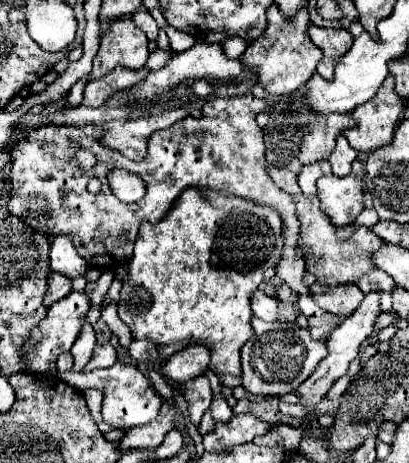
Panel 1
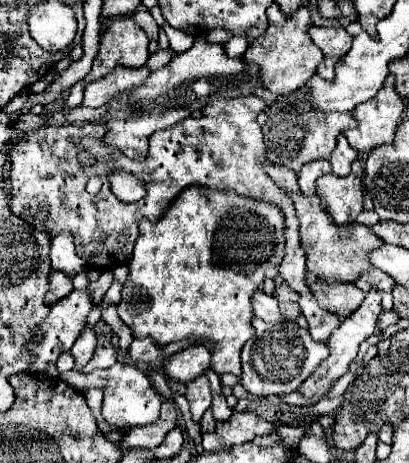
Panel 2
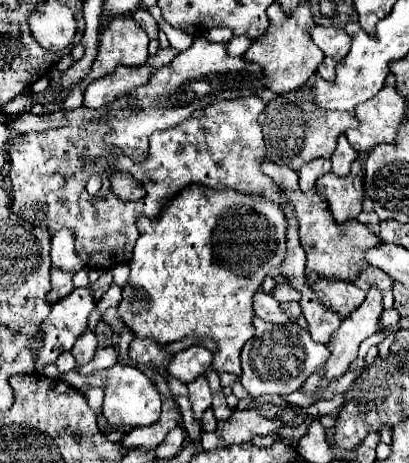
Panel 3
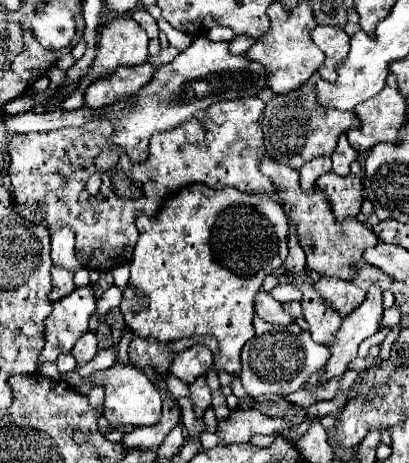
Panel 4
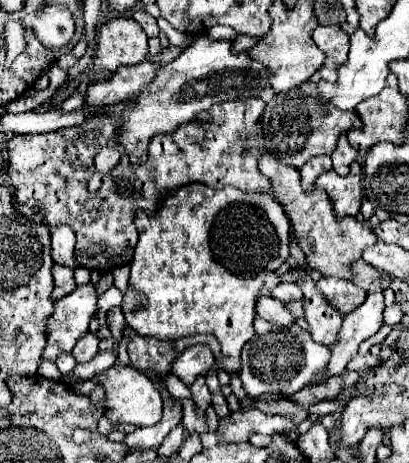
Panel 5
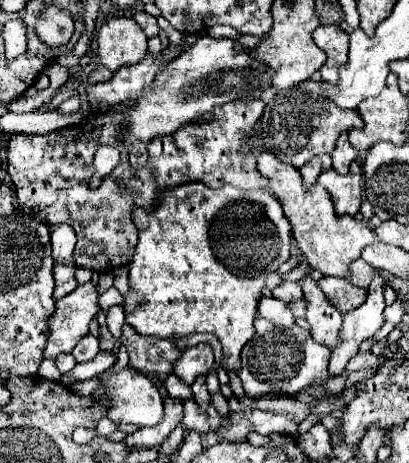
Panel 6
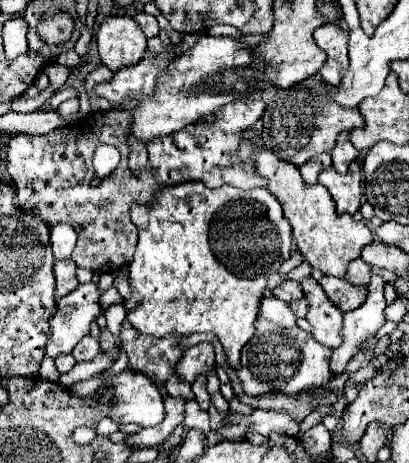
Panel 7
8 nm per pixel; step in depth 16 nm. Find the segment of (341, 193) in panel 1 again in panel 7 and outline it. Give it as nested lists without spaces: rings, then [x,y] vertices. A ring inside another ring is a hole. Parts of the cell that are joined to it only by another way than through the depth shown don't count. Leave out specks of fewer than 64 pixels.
[[[356,162],[350,164],[348,174],[338,174],[334,168],[324,170],[318,176],[318,182],[328,188],[332,200],[336,204],[338,214],[356,214],[360,208],[362,188],[360,188],[360,166]]]

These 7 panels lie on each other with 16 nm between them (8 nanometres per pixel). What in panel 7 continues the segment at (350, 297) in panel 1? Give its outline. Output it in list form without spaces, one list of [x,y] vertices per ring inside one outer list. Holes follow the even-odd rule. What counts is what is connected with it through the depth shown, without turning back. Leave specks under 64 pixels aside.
[[[324,276],[324,278],[320,278],[318,284],[326,292],[326,296],[338,306],[338,310],[342,310],[342,312],[350,312],[366,300],[366,288],[354,286],[344,278]]]

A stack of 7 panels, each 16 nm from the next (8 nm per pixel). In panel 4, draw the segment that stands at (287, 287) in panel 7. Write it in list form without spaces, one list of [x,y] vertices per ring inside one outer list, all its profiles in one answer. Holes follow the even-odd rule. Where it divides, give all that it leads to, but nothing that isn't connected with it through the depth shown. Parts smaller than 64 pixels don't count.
[[[284,282],[284,284],[278,284],[274,290],[272,290],[272,296],[278,300],[278,302],[292,302],[292,300],[300,300],[302,298],[302,292],[292,286],[290,282]]]

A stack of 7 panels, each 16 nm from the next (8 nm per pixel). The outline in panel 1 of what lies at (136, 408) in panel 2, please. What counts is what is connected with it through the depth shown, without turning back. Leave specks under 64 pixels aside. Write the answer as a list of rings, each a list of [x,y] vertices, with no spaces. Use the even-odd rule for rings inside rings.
[[[116,362],[110,368],[104,370],[96,370],[96,372],[68,372],[64,376],[66,384],[74,386],[74,388],[96,388],[102,390],[104,400],[102,400],[102,418],[106,424],[110,424],[112,428],[132,428],[132,426],[142,426],[152,422],[158,412],[160,412],[160,396],[156,394],[156,390],[152,388],[152,384],[148,384],[148,378],[132,364],[122,364]]]

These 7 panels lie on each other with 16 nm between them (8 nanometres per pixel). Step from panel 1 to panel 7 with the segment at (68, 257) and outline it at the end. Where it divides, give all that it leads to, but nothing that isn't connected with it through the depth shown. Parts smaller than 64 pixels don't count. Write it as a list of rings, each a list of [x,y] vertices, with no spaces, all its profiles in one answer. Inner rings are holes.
[[[56,224],[50,230],[50,244],[56,260],[70,260],[76,246],[76,232],[70,224]]]

